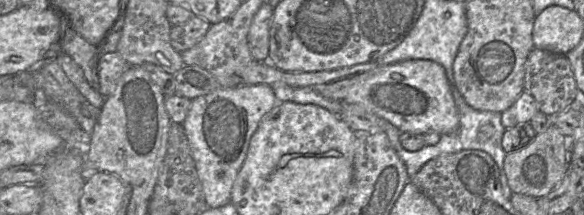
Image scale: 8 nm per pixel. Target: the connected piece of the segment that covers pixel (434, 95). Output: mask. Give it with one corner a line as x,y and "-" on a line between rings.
412,59
381,66
359,86
353,87
343,103
359,104
369,113
383,118
401,133
455,132
459,113
444,67
429,59

